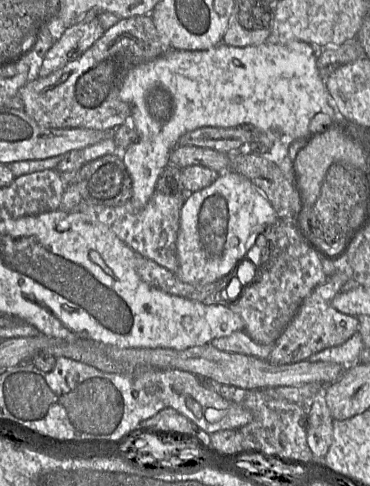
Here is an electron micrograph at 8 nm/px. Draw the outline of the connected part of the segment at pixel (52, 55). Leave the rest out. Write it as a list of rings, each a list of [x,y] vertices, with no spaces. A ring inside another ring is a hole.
[[[97,16],[64,29],[46,53],[39,67],[39,76],[47,76],[80,57],[103,33],[104,30]]]

